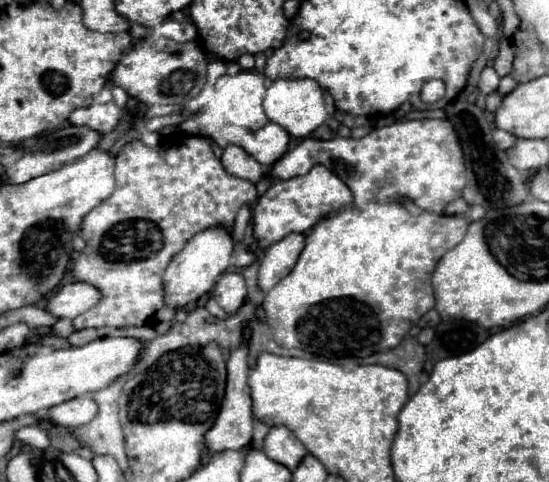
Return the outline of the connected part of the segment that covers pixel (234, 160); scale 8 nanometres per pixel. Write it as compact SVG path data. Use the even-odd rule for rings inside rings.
M230 145L224 149L222 163L230 175L252 181L252 183L258 183L264 173L262 165L254 157L250 157L242 147L236 147L236 145Z

